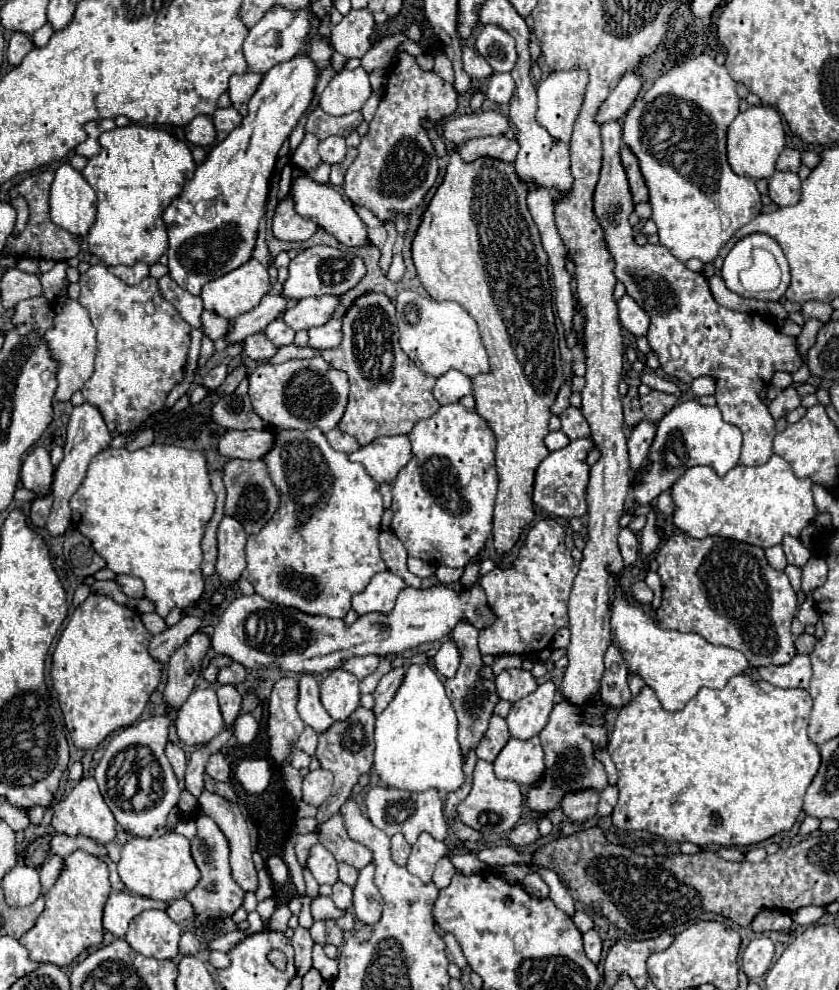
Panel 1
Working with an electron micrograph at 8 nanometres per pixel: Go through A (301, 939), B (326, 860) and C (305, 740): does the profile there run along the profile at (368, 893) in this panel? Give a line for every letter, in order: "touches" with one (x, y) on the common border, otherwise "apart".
A: apart
B: apart
C: apart

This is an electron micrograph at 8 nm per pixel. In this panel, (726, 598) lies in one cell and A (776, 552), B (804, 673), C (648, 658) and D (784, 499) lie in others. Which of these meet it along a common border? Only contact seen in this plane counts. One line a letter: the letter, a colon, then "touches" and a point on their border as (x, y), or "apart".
A: touches (769, 563)
B: touches (778, 665)
C: touches (705, 640)
D: touches (723, 537)

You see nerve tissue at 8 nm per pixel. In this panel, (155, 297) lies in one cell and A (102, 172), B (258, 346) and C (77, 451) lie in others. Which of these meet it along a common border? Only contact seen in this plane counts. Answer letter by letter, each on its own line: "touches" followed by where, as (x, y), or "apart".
A: touches (103, 263)
B: apart
C: touches (101, 417)

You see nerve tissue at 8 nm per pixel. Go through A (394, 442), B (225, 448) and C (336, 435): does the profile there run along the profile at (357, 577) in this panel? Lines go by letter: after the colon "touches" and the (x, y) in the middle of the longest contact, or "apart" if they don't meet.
A: touches (364, 468)
B: touches (271, 445)
C: touches (333, 447)

